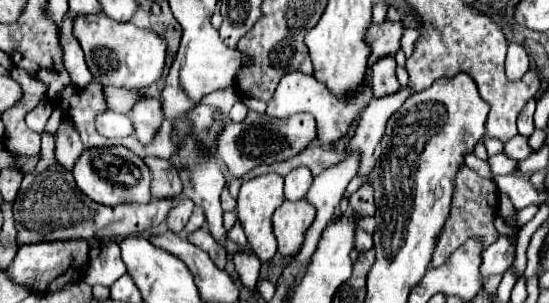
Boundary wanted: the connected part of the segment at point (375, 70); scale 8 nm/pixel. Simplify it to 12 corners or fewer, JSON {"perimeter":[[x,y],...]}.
{"perimeter":[[379,58],[371,66],[373,96],[381,98],[401,86],[395,58]]}

